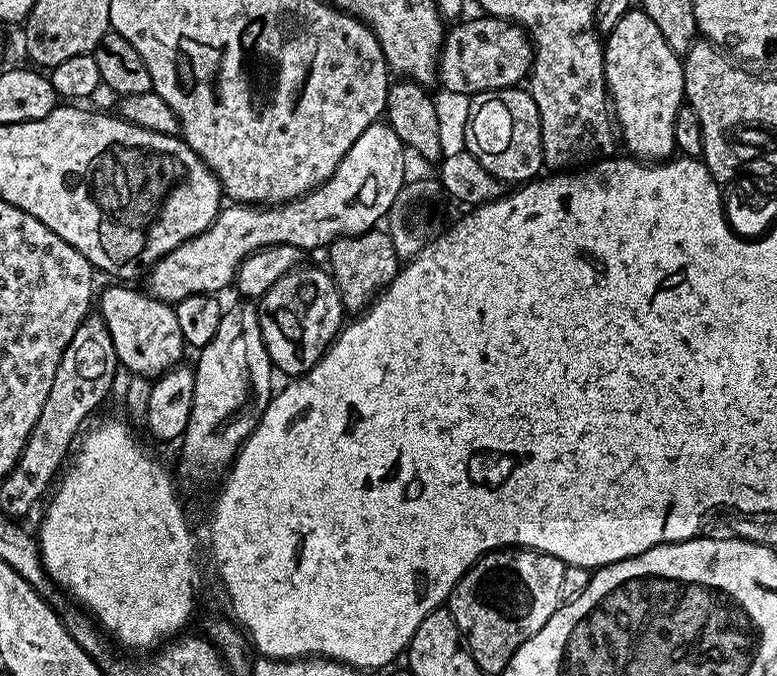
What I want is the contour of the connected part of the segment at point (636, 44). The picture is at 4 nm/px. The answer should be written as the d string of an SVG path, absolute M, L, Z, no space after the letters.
M633 10L627 12L622 18L622 22L618 22L618 26L614 26L612 32L607 33L606 43L604 45L604 81L608 84L608 99L610 101L611 111L614 113L615 123L618 125L618 136L624 144L629 148L631 155L635 159L645 162L663 162L676 152L676 143L674 142L674 118L678 118L678 110L685 103L684 98L684 65L681 57L674 54L674 50L670 50L670 46L666 46L666 38L662 38L662 30L658 30L658 26L654 26L654 22L650 22L648 15L643 10Z

